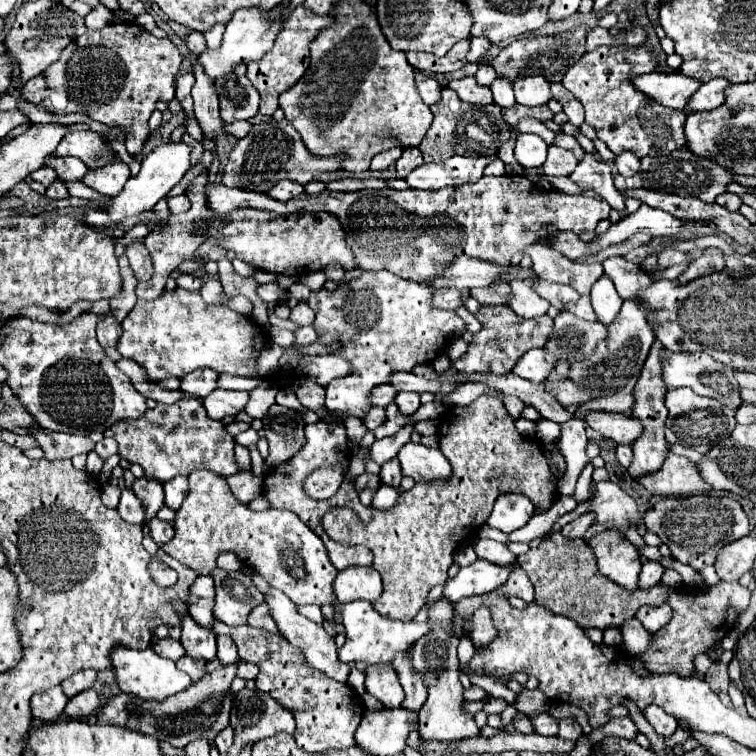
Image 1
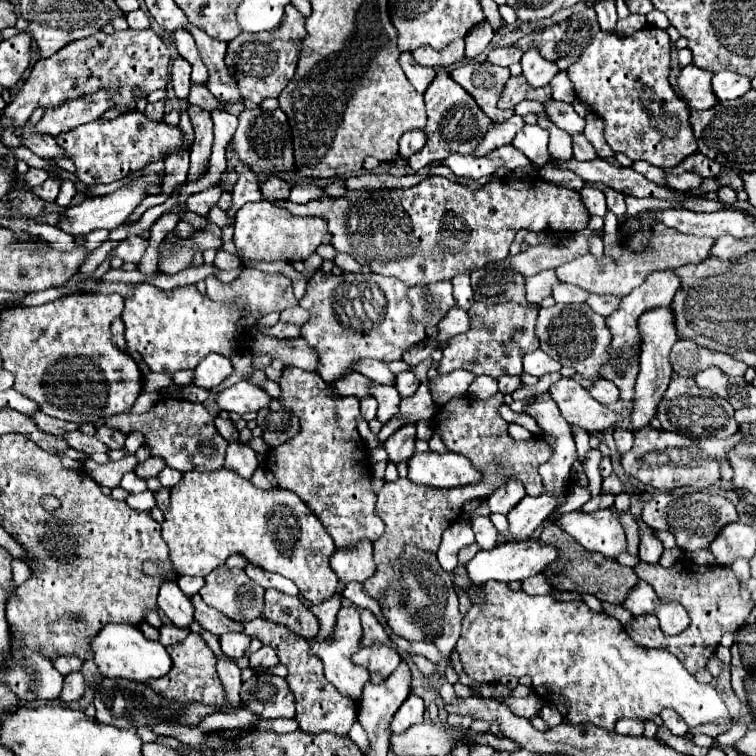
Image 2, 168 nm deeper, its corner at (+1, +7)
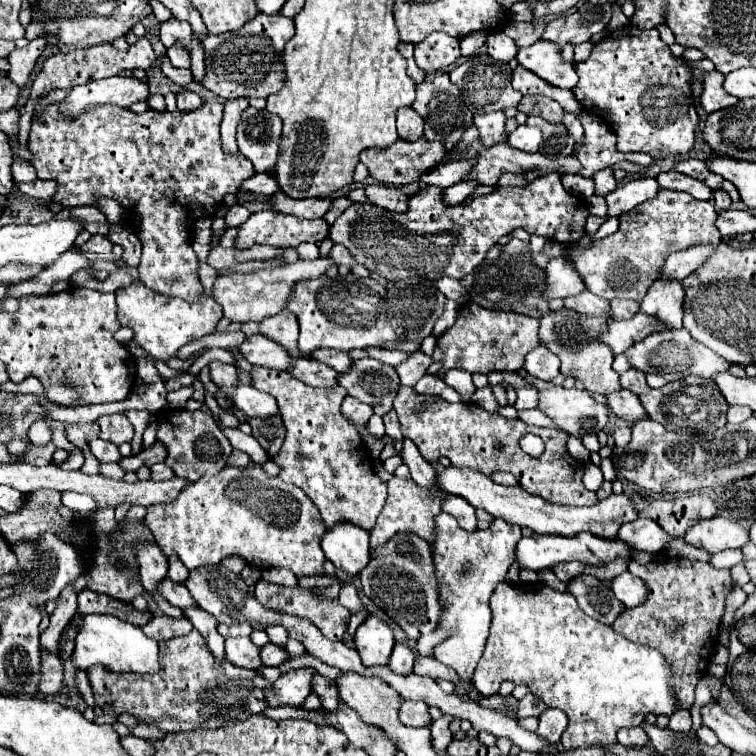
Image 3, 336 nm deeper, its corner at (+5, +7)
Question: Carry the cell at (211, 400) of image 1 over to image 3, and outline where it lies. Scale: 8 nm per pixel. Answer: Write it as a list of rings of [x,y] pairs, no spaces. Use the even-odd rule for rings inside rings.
[[[250,383],[236,385],[230,395],[230,403],[240,409],[246,417],[268,417],[278,413],[276,399],[264,391],[258,391]]]

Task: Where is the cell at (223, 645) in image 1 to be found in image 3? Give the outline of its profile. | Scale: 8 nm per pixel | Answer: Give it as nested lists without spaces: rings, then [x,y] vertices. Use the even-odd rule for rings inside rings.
[[[228,637],[226,639],[226,659],[246,669],[262,667],[260,657],[258,657],[258,647],[250,641],[250,637]]]

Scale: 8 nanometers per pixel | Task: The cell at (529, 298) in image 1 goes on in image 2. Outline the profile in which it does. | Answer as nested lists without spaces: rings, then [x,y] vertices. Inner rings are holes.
[[[542,271],[534,277],[526,277],[526,297],[530,303],[540,303],[542,299],[546,299],[546,295],[552,295],[552,287],[560,283],[560,279],[556,277],[556,273],[550,271]]]

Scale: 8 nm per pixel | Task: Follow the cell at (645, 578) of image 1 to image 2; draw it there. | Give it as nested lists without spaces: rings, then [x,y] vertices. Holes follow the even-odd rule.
[[[638,521],[638,527],[640,527],[640,561],[658,563],[658,559],[664,551],[662,543],[654,535],[654,531],[650,527],[646,527],[644,521]]]

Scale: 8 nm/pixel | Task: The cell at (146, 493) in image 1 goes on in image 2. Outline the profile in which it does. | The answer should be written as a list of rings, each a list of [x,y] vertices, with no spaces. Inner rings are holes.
[[[148,457],[146,461],[142,461],[142,463],[138,463],[136,465],[136,469],[134,469],[134,473],[138,475],[138,477],[142,477],[142,479],[146,479],[146,477],[156,477],[160,471],[162,471],[162,467],[164,467],[166,463],[164,463],[164,459],[160,459],[160,457]]]

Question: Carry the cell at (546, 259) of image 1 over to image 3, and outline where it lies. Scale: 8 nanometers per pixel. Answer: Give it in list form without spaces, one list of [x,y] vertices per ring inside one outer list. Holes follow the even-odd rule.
[[[660,189],[658,197],[648,199],[644,203],[640,203],[638,207],[634,207],[632,211],[620,215],[620,229],[602,239],[602,241],[594,241],[584,253],[580,253],[578,257],[572,257],[572,267],[574,271],[582,277],[584,285],[588,291],[592,291],[594,295],[600,295],[604,299],[614,299],[614,297],[622,297],[622,299],[634,299],[640,301],[648,287],[658,279],[660,275],[660,267],[664,265],[664,259],[674,253],[674,251],[682,251],[694,245],[718,245],[722,243],[720,233],[716,231],[716,209],[714,205],[710,205],[708,201],[698,201],[688,193],[678,193],[678,191],[668,191],[668,189]]]

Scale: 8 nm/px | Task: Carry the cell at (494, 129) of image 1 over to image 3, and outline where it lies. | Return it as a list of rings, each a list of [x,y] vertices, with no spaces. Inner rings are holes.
[[[446,71],[426,73],[424,83],[416,87],[416,101],[412,107],[424,119],[424,137],[428,141],[438,141],[446,149],[452,149],[462,139],[462,133],[472,125],[472,111],[468,111],[464,101],[458,101],[458,99],[462,99],[460,91],[448,79]]]

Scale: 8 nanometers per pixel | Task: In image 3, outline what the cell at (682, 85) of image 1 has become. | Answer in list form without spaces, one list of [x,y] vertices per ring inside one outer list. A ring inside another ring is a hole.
[[[706,71],[702,77],[702,95],[700,95],[700,103],[704,107],[706,113],[730,107],[732,103],[738,103],[736,97],[728,95],[722,89],[722,79],[724,75],[718,71]]]

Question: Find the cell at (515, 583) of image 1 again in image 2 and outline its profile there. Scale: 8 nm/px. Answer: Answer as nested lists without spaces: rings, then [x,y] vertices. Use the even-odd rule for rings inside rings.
[[[534,575],[522,581],[522,591],[526,591],[528,595],[544,595],[552,591],[552,585],[548,583],[548,579],[544,579],[544,575]]]

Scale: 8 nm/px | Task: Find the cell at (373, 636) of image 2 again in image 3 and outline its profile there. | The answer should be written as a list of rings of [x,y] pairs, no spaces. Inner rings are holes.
[[[346,583],[346,585],[342,587],[338,601],[340,601],[344,607],[348,607],[348,611],[350,611],[352,615],[358,615],[358,613],[364,611],[364,605],[362,605],[362,601],[360,601],[360,597],[358,597],[358,591],[356,591],[356,587],[354,587],[352,583]]]

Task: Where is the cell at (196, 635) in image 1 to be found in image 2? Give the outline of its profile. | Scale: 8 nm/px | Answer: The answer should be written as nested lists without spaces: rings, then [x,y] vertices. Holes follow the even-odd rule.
[[[164,581],[158,593],[158,607],[178,627],[190,627],[194,621],[194,607],[190,599],[180,591],[176,581]]]

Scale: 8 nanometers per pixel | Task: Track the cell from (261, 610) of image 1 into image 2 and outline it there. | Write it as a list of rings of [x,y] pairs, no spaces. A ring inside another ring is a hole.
[[[266,589],[264,603],[266,603],[264,605],[266,619],[286,625],[288,629],[292,629],[294,633],[298,633],[304,639],[312,639],[318,635],[320,621],[316,619],[316,615],[310,609],[306,609],[302,605],[302,601],[298,597],[284,595],[276,589]]]

